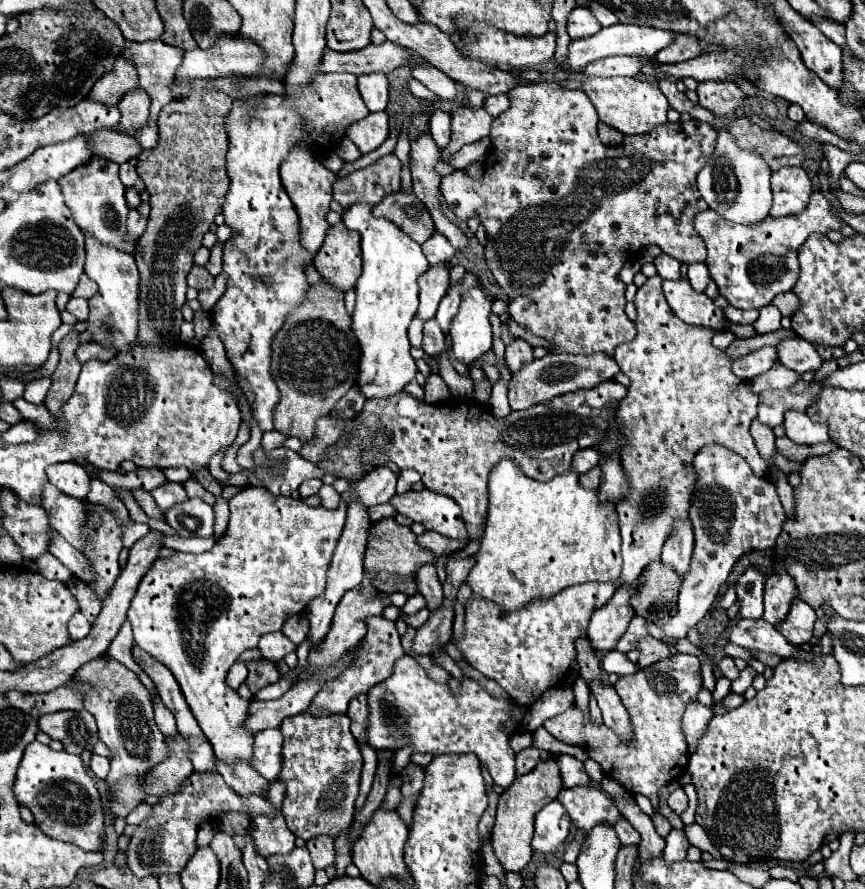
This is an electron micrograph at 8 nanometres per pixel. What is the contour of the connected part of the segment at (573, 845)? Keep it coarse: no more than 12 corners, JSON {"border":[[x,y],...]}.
{"border":[[575,833],[573,841],[565,849],[565,863],[575,863],[583,833]]}

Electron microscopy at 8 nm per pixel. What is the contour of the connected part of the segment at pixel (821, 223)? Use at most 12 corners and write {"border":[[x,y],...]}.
{"border":[[821,191],[805,211],[731,223],[695,217],[719,293],[761,309],[791,291],[799,247],[841,231]]}

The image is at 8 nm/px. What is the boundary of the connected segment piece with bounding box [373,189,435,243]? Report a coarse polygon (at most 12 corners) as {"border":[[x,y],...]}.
{"border":[[411,191],[387,195],[385,215],[413,241],[425,243],[435,223]]}

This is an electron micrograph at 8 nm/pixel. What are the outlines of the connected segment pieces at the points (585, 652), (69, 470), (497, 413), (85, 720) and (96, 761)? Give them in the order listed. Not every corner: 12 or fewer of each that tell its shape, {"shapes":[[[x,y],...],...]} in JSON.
{"shapes":[[[581,635],[575,641],[577,663],[585,681],[597,675],[601,667],[589,639]],[[73,461],[49,465],[47,477],[59,491],[85,499],[91,477]],[[501,368],[501,378],[493,385],[489,400],[496,418],[512,411],[507,397],[512,374]],[[85,709],[41,715],[39,729],[81,755],[99,741]],[[93,753],[91,771],[99,779],[109,773],[109,759]]]}

